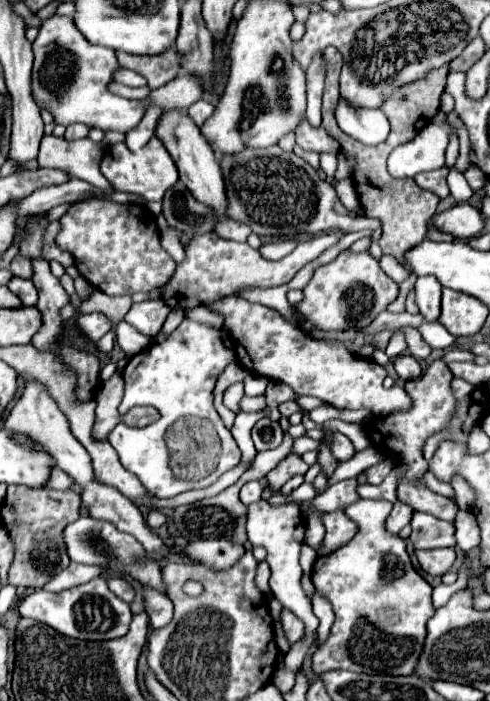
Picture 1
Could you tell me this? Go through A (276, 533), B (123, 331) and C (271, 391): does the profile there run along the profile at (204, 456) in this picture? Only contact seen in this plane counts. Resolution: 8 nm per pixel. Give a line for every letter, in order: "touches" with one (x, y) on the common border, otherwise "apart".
A: apart
B: touches (141, 350)
C: apart

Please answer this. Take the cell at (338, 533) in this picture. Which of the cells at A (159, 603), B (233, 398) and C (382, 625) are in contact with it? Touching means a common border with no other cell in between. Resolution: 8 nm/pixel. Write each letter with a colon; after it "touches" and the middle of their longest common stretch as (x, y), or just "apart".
A: apart
B: apart
C: touches (340, 547)

